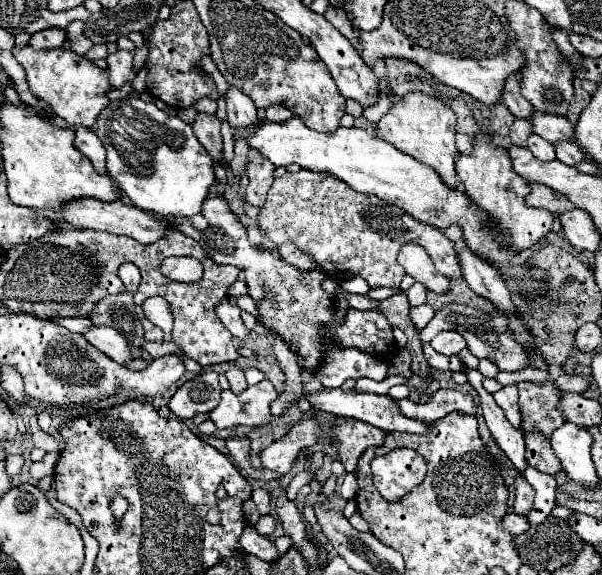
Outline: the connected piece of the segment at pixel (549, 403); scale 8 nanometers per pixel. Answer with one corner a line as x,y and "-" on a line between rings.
529,383
529,393
519,395
519,407
523,415
521,429
523,431
541,431
545,437
551,437
551,431
563,425
563,417
557,409
559,389
553,383

